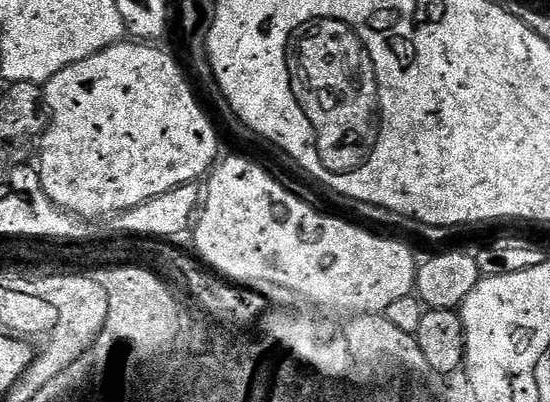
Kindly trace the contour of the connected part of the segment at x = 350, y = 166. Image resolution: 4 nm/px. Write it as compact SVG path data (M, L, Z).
M310 16L298 23L288 51L286 67L296 87L300 103L306 107L306 113L312 117L318 127L318 149L316 155L326 173L336 177L351 176L360 169L368 168L378 148L378 135L382 125L382 87L378 84L378 75L374 71L372 59L366 59L360 53L357 25L352 21L342 21L340 17Z

